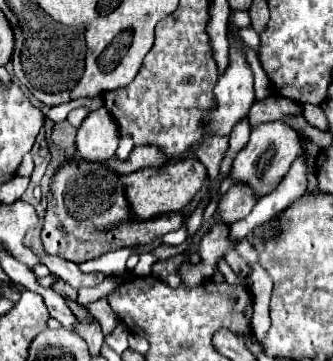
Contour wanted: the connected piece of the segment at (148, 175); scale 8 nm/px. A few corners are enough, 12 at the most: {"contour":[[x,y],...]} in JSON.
{"contour":[[192,158],[122,176],[132,222],[184,208],[200,190]]}

